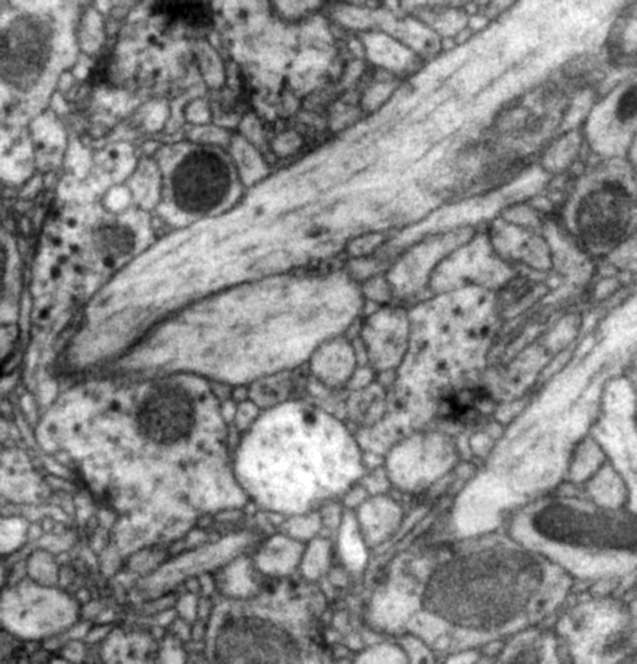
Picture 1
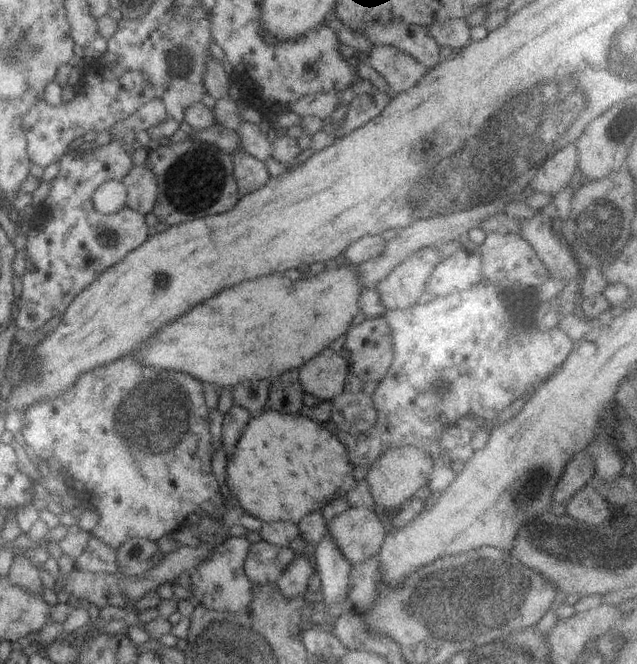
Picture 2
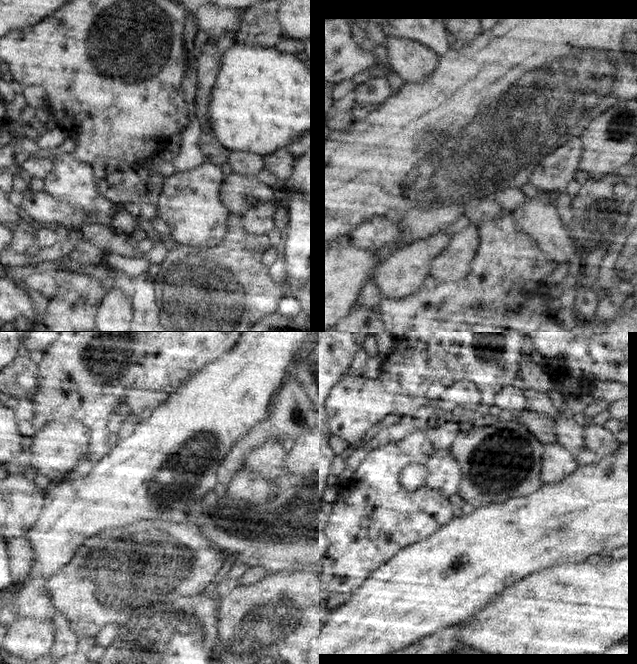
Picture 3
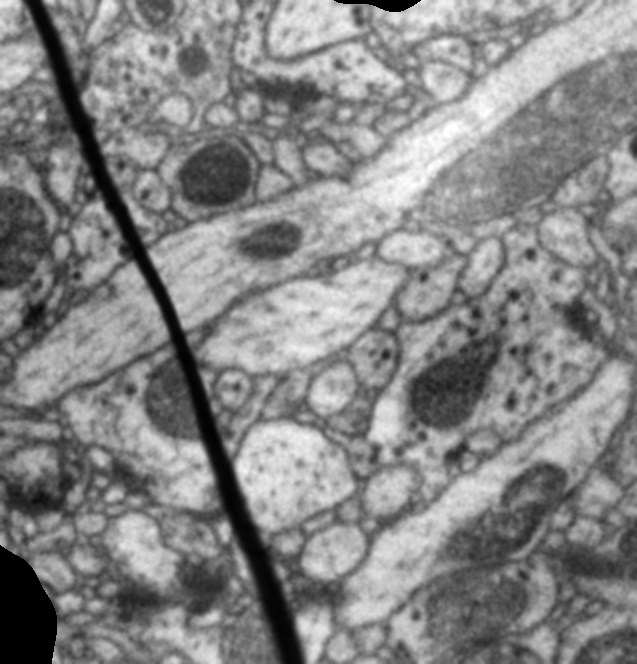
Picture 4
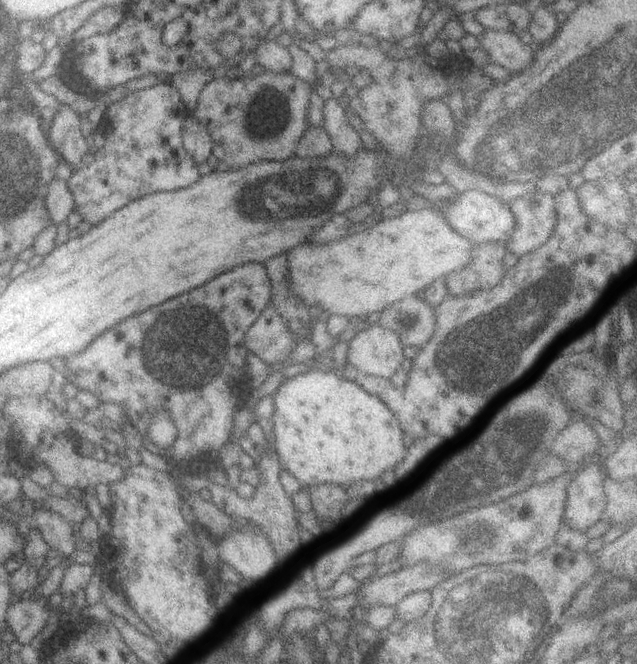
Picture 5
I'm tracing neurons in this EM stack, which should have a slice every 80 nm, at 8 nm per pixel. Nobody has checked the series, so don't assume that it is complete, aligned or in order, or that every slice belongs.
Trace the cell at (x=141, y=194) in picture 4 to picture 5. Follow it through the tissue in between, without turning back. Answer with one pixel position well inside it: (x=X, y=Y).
(x=197, y=139)

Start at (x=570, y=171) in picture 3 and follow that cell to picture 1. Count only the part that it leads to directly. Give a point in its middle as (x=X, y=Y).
(x=559, y=155)

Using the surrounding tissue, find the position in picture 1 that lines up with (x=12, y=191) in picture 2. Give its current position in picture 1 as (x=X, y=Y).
(x=19, y=196)

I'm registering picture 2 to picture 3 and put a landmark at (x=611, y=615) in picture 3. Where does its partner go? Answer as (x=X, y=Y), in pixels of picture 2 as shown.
(x=313, y=327)

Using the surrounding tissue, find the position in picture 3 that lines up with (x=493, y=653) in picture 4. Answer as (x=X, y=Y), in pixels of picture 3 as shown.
(x=162, y=612)

